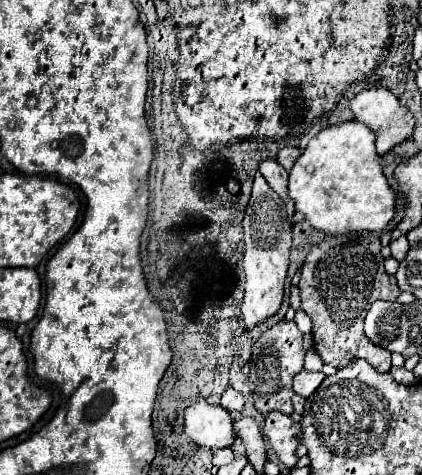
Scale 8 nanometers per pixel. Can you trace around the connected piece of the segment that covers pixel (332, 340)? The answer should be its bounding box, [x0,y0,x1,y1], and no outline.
[301,234,401,370]

